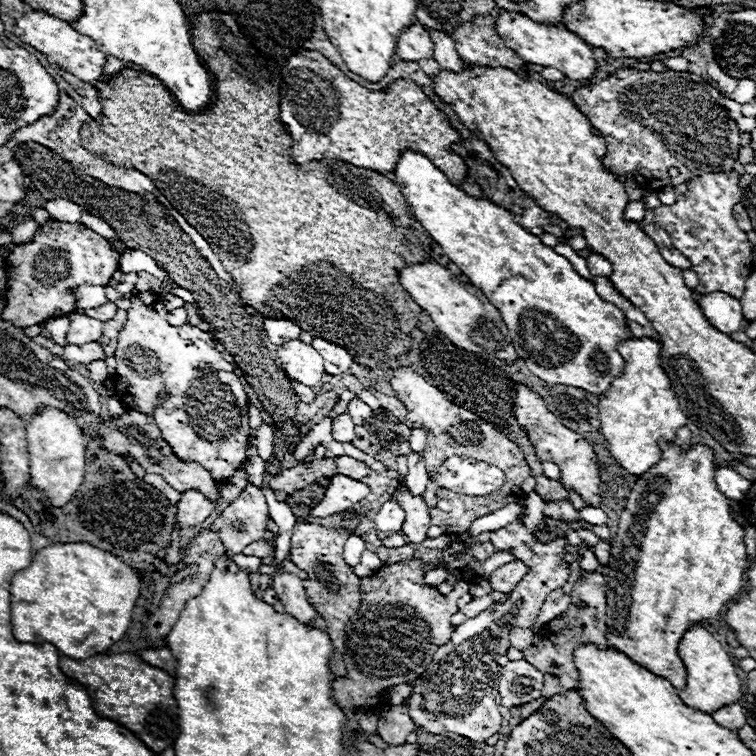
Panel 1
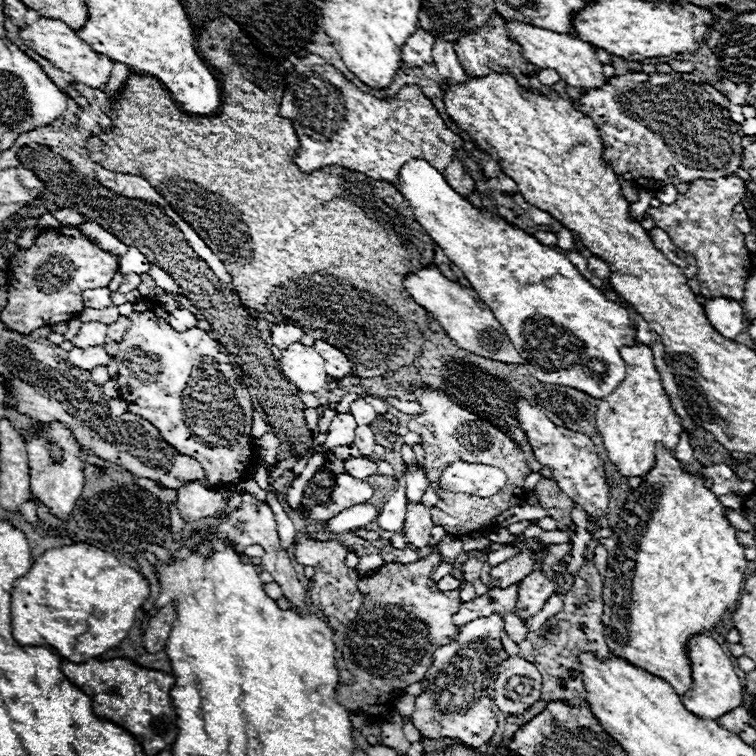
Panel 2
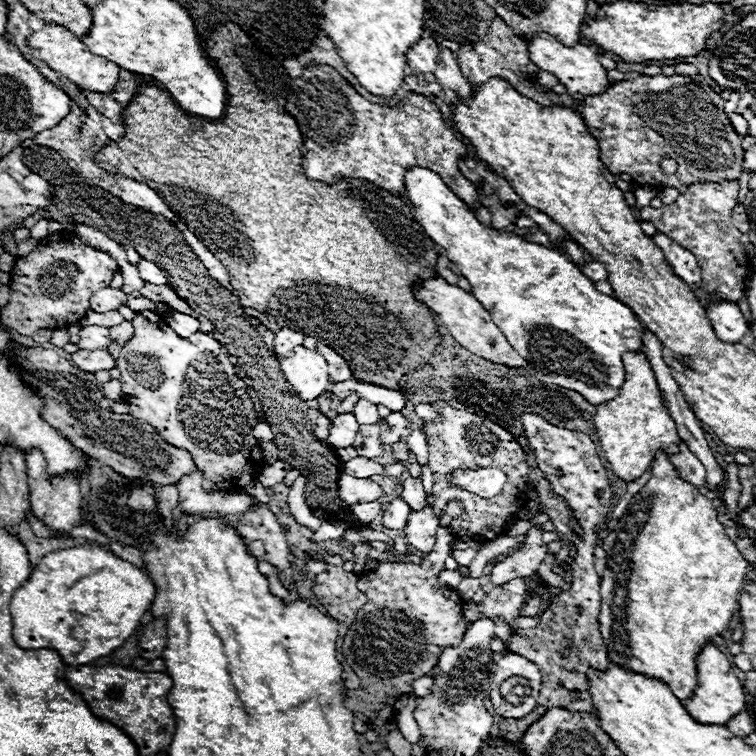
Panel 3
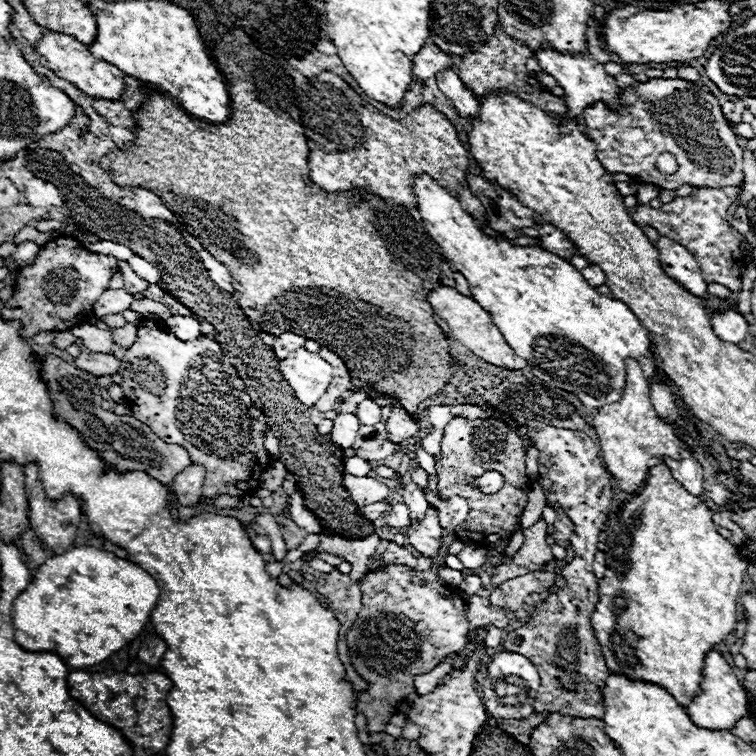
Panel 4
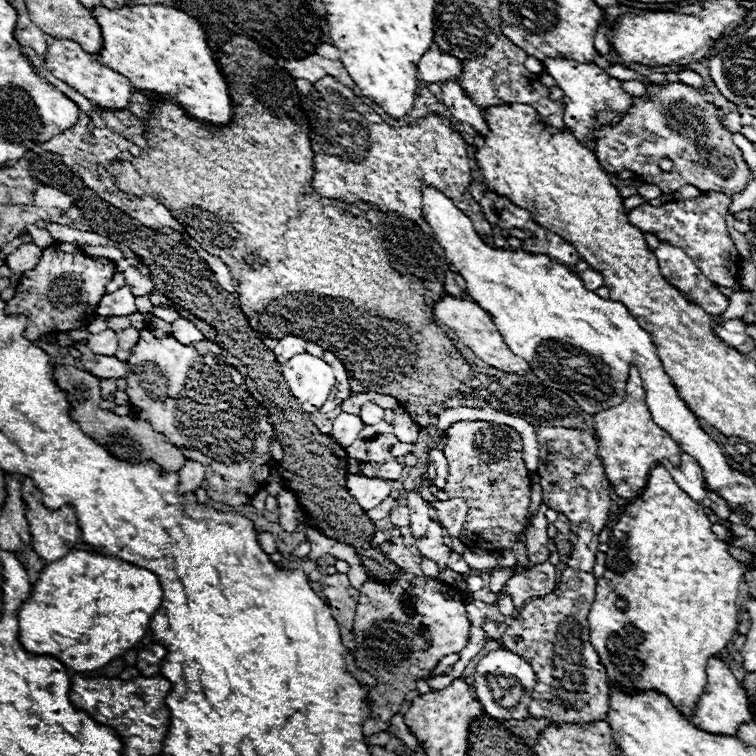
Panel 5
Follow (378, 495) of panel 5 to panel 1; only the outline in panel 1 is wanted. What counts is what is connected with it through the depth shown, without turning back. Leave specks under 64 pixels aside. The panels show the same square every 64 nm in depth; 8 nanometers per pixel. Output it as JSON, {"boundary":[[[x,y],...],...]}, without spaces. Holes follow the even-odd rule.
{"boundary":[[[336,474],[330,478],[330,484],[326,488],[324,498],[310,510],[310,516],[314,518],[324,518],[330,514],[344,512],[352,508],[356,502],[364,500],[370,488],[358,480],[346,478],[342,474]]]}

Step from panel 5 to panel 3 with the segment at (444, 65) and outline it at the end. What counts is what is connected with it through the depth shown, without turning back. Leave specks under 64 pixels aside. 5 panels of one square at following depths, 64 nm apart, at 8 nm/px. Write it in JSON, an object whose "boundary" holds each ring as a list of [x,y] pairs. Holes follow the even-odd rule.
{"boundary":[[[424,36],[416,44],[412,44],[410,50],[406,50],[408,70],[414,74],[434,72],[438,66],[436,56],[438,56],[438,44],[430,36]]]}

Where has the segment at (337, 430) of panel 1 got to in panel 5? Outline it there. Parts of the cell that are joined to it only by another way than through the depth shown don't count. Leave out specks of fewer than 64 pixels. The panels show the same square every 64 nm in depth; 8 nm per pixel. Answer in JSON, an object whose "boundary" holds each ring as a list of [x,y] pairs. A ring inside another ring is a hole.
{"boundary":[[[342,412],[336,420],[334,420],[334,428],[330,432],[330,436],[342,446],[342,448],[348,448],[354,438],[358,438],[358,430],[362,430],[364,422],[360,420],[360,416],[356,414],[348,414],[348,412]]]}

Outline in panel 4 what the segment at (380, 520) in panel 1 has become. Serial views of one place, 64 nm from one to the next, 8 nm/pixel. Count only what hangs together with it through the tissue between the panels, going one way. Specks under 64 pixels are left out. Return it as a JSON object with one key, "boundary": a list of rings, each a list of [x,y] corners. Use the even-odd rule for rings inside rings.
{"boundary":[[[404,502],[392,504],[392,508],[384,514],[384,520],[392,528],[406,528],[410,524],[410,510],[406,508]]]}

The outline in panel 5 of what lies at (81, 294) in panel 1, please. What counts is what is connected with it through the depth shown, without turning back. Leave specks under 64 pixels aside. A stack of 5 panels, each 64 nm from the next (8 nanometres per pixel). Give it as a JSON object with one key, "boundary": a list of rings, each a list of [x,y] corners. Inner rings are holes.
{"boundary":[[[122,286],[120,290],[112,292],[112,294],[104,294],[98,302],[98,310],[96,314],[98,316],[128,316],[128,314],[134,314],[138,312],[136,310],[136,304],[134,304],[134,294],[130,292],[128,286]]]}

